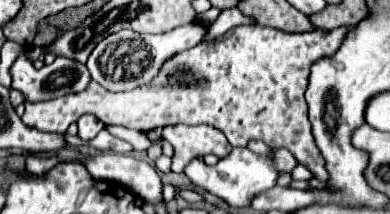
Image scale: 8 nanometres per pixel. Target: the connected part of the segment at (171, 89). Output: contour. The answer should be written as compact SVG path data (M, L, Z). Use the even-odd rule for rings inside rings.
M260 24L236 26L214 42L202 42L180 56L170 58L152 84L132 92L114 94L100 84L90 82L84 92L38 104L24 104L26 110L22 122L42 132L60 134L64 134L82 114L94 114L104 124L120 124L142 132L156 126L164 128L168 124L210 124L222 130L232 146L246 146L254 138L262 140L272 150L286 148L316 176L316 180L326 182L328 172L312 138L304 92L310 66L316 60L332 56L350 28L352 26L286 34Z

